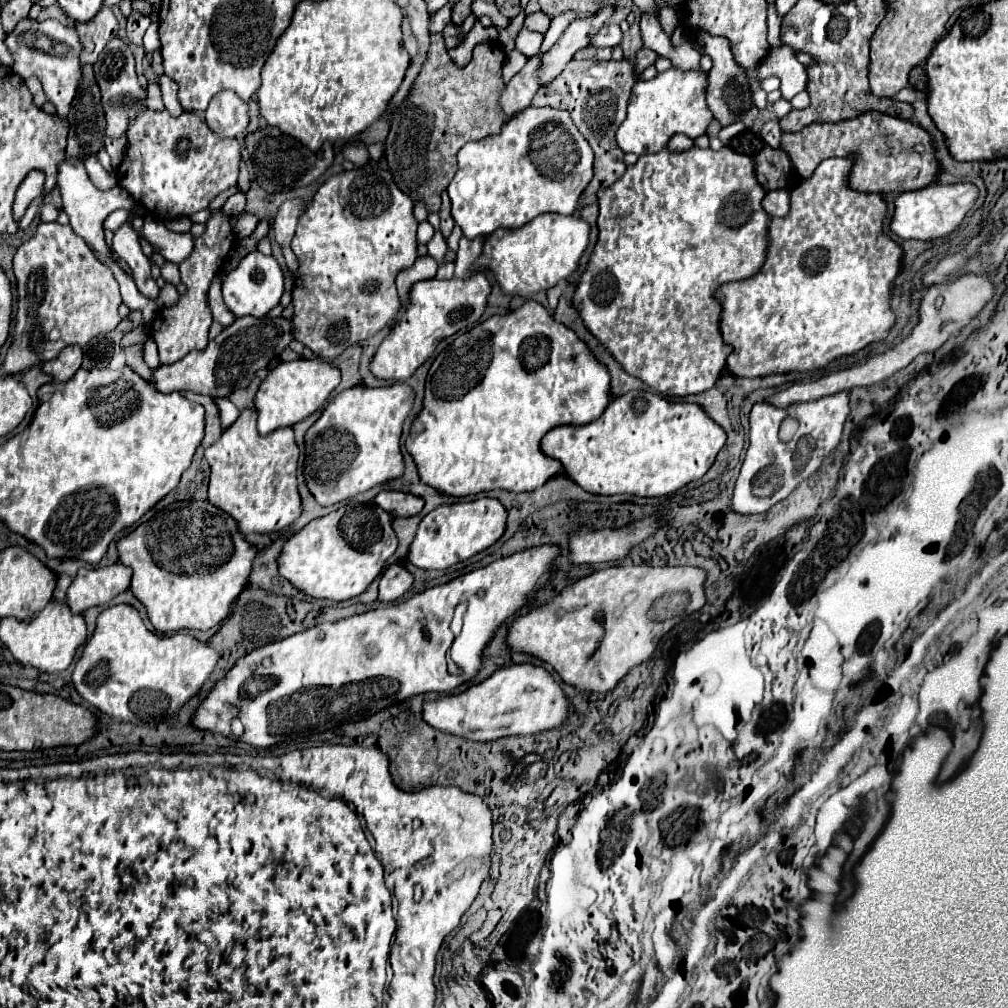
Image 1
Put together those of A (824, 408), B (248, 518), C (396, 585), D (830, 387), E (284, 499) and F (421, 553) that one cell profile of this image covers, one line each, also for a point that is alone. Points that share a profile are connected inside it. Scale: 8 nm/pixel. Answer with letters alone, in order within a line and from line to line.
A
B E
C
D
F

